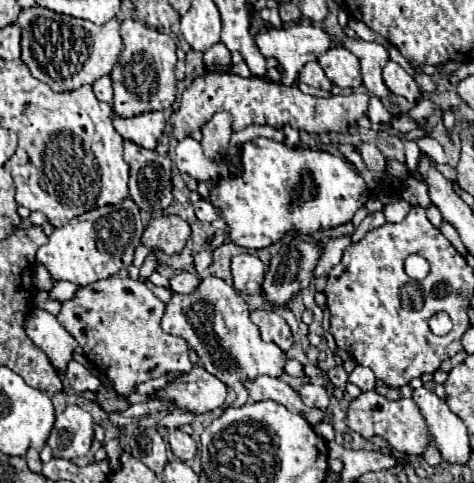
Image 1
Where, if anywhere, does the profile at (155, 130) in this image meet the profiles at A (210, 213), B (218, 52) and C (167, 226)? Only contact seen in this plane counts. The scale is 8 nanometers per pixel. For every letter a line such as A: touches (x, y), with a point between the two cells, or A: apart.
A: apart
B: apart
C: apart

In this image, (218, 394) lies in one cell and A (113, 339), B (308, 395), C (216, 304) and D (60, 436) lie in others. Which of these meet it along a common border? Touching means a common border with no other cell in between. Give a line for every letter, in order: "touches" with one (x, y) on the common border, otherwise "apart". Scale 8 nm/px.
A: touches (186, 373)
B: apart
C: touches (215, 376)
D: apart

